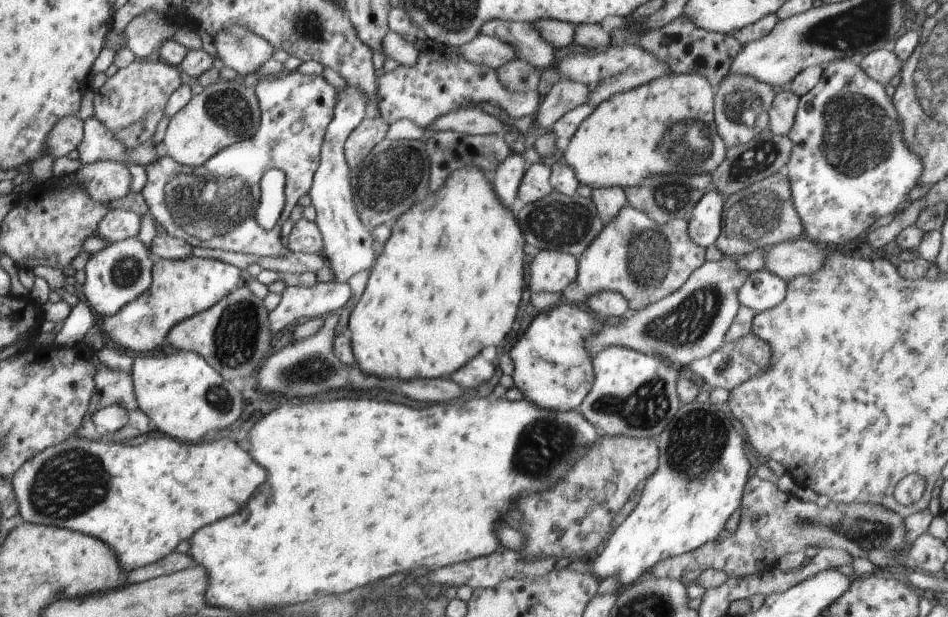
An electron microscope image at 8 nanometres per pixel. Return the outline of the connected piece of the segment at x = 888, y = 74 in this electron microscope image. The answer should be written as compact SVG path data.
M890 47L869 52L863 56L860 66L870 78L887 85L898 72L901 72L901 65L900 60Z

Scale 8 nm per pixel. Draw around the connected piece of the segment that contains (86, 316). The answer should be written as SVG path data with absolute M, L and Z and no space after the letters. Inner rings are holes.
M79 302L63 321L62 328L56 333L54 344L61 348L72 348L82 345L86 334L97 322L97 315L92 308L84 302Z

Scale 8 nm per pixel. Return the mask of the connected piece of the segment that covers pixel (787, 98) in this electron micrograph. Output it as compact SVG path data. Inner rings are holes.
M792 91L776 93L772 106L768 110L768 128L772 134L787 136L792 128L800 97Z

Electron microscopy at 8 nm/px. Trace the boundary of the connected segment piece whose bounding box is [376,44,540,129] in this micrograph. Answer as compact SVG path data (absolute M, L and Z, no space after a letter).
M432 44L429 51L426 48L419 52L418 62L414 62L414 66L399 65L377 79L377 110L390 125L408 119L425 129L450 112L456 112L460 108L476 108L478 103L483 102L500 106L512 118L522 118L536 113L540 104L537 90L506 90L498 80L495 69L468 62L456 46Z

